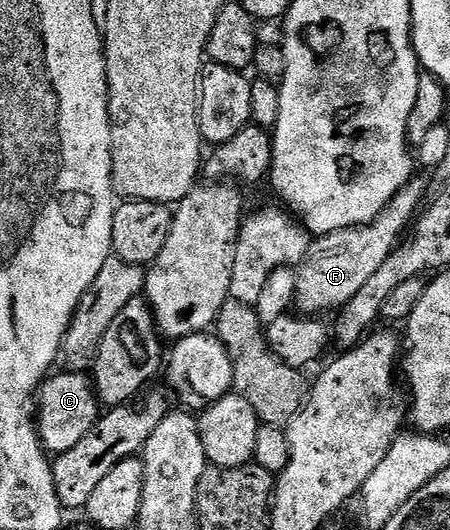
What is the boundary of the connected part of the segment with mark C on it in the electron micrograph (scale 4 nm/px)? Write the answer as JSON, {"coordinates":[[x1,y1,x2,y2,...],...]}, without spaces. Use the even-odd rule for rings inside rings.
{"coordinates":[[62,370,62,373,51,375,43,383,36,396,36,427,38,429,38,439,41,440,43,449,47,453,57,454,67,452,76,446,92,430,92,426,100,419,100,401,96,395,96,389,91,377,85,372,71,372]]}

